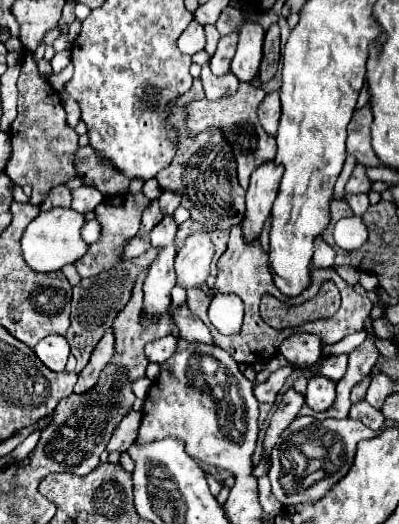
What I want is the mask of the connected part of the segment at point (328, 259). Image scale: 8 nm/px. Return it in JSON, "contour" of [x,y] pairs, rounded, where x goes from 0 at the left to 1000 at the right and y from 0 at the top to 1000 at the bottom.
{"contour":[[[799,450],[789,458],[789,489],[784,489],[784,508],[810,511],[810,508],[835,508],[840,496],[840,477]]]}

